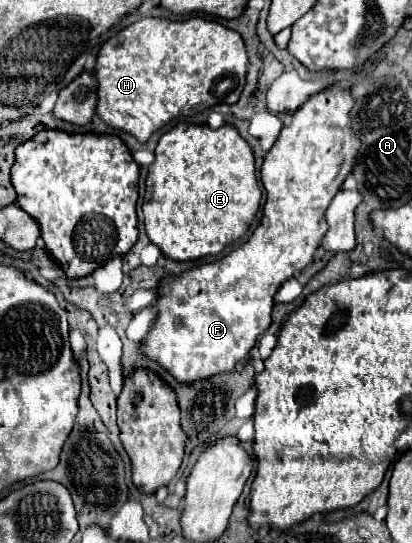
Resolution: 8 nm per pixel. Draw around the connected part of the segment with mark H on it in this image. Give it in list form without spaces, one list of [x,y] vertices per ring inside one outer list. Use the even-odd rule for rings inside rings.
[[[147,17],[125,27],[121,35],[123,41],[107,39],[103,43],[95,65],[99,81],[97,113],[111,127],[123,129],[145,143],[155,131],[165,127],[175,117],[195,115],[217,103],[237,103],[245,87],[249,67],[245,41],[237,31],[203,17],[189,17],[181,21]]]

